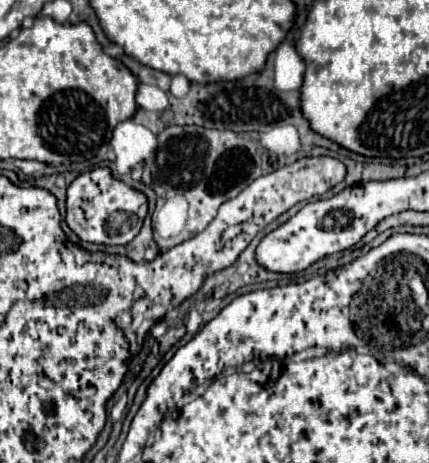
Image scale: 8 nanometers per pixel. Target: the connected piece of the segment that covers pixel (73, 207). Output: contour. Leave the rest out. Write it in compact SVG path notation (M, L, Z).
M109 167L79 175L67 189L67 225L83 239L103 245L127 245L141 231L149 211L147 197L115 179Z

